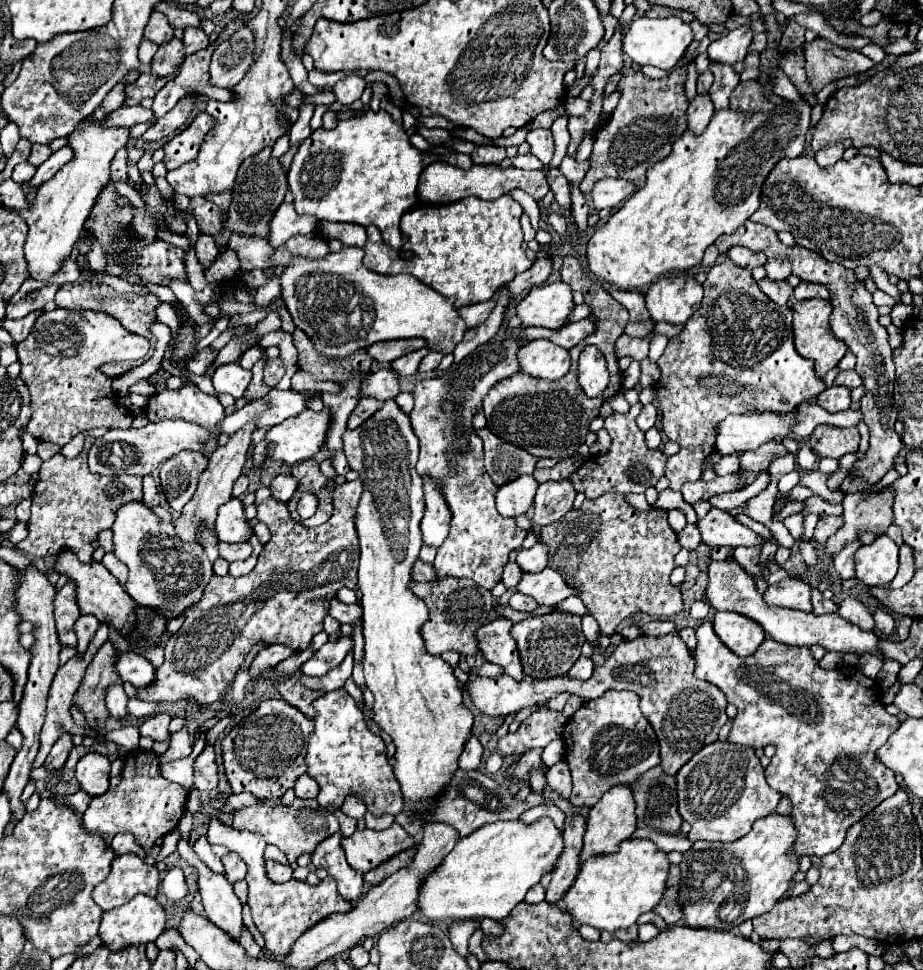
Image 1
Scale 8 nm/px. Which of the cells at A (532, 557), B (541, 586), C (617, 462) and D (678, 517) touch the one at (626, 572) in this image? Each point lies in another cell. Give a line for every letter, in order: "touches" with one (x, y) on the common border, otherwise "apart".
A: touches (548, 550)
B: touches (564, 579)
C: touches (605, 493)
D: touches (669, 523)

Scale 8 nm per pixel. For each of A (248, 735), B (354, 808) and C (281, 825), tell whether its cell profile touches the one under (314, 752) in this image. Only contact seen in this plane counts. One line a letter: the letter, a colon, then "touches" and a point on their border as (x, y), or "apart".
A: touches (307, 746)
B: touches (359, 797)
C: touches (323, 806)

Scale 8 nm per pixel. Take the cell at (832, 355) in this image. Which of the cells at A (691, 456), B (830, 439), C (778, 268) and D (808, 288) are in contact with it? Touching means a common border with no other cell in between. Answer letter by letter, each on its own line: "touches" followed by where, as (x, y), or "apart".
A: touches (795, 348)
B: apart
C: apart
D: touches (810, 299)

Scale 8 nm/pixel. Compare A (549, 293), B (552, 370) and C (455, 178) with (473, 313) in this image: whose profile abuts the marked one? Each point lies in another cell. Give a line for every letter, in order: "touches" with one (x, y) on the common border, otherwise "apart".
A: apart
B: apart
C: apart

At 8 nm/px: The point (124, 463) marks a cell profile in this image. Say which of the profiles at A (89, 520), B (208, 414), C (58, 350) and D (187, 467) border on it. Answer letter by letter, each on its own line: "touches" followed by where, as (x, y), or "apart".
A: touches (105, 474)
B: touches (184, 420)
C: touches (119, 428)
D: touches (178, 453)

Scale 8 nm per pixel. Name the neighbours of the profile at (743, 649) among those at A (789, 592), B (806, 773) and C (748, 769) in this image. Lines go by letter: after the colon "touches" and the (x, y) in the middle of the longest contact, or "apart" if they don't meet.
A: apart
B: touches (729, 648)
C: apart

